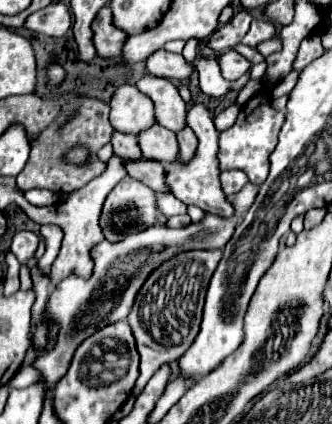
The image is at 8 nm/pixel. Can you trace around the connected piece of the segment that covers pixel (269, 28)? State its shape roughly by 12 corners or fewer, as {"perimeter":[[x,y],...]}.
{"perimeter":[[253,19],[243,45],[257,49],[259,43],[277,37],[273,21]]}

